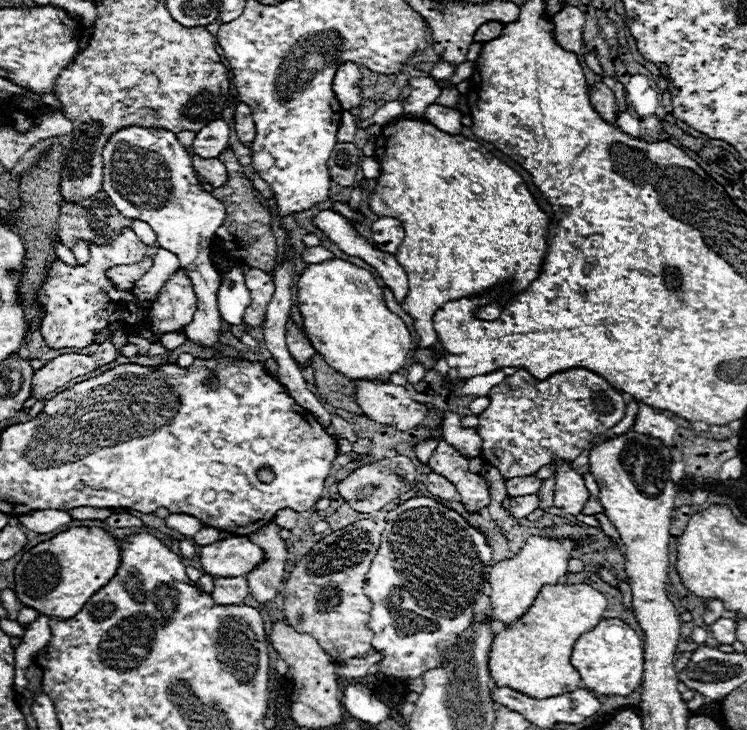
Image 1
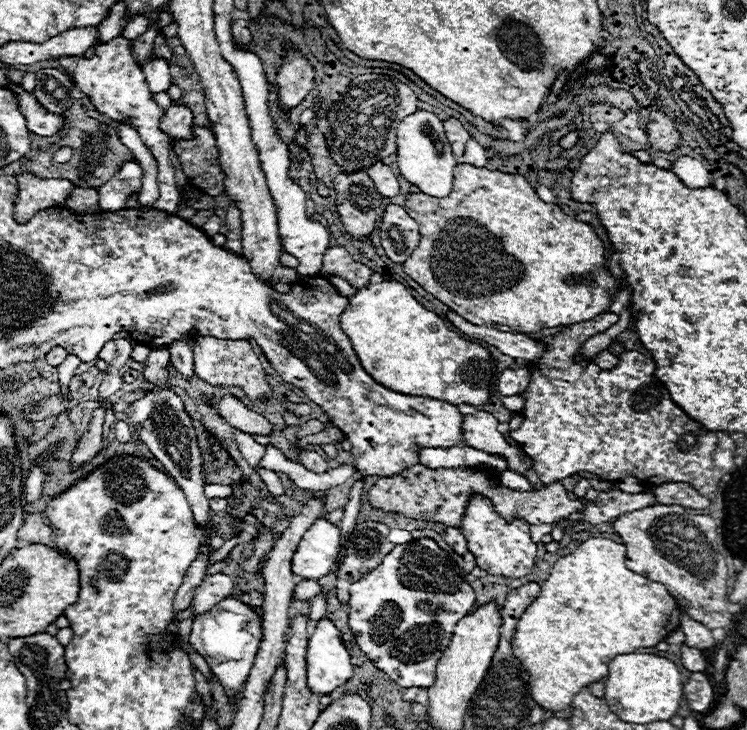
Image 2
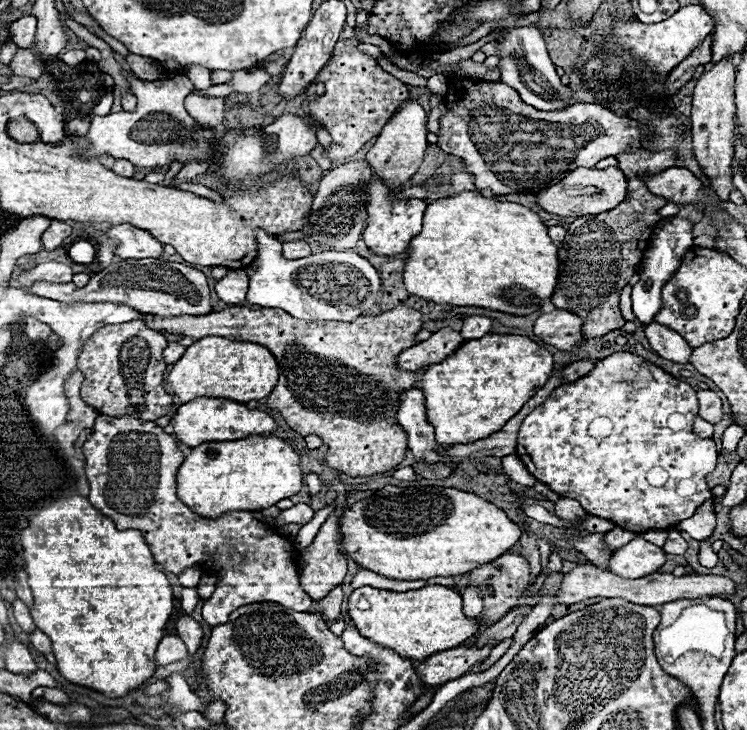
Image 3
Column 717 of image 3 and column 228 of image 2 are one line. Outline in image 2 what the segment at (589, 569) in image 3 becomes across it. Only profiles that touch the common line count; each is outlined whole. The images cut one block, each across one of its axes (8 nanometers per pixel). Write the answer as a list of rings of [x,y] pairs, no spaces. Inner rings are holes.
[[[212,574],[204,576],[202,584],[196,588],[192,606],[194,606],[194,616],[200,612],[206,612],[208,608],[214,608],[220,600],[232,596],[234,592],[234,582],[226,574]]]

